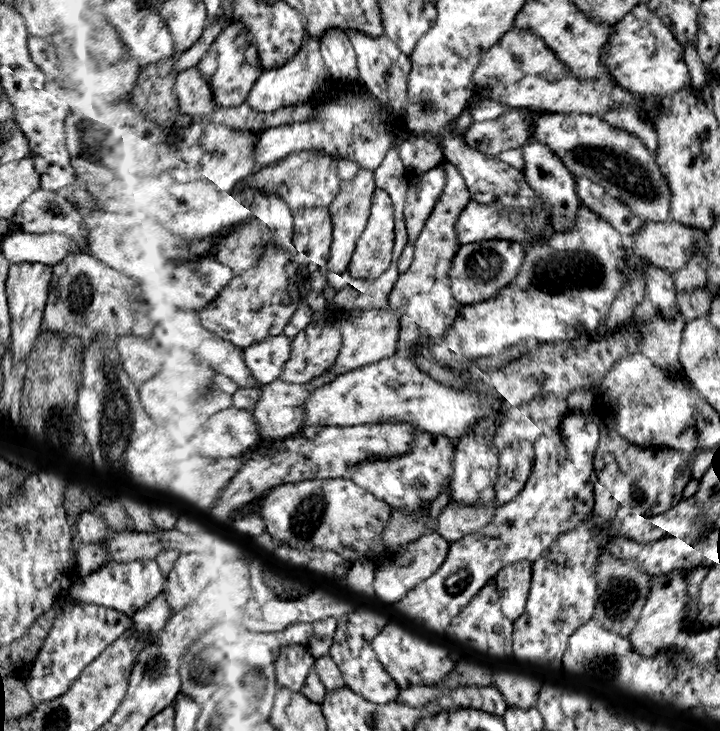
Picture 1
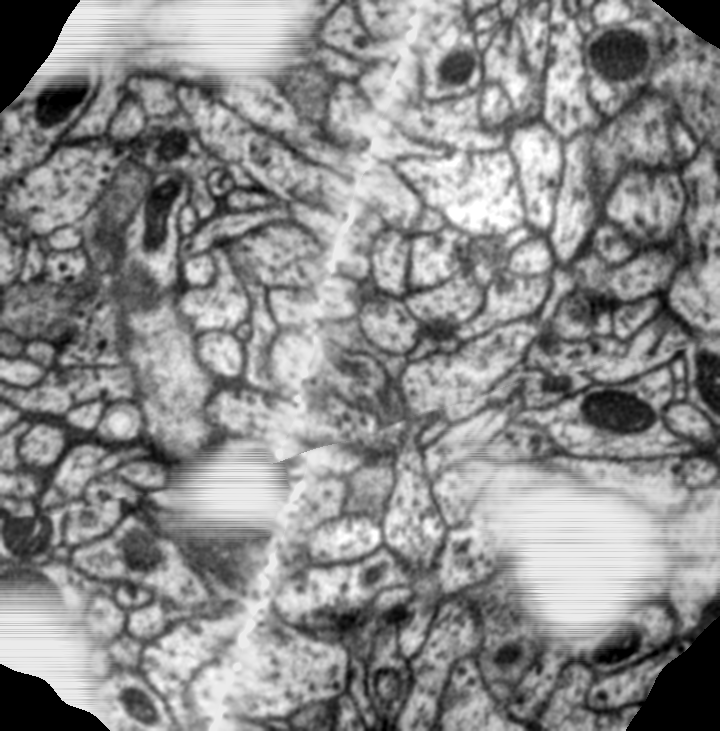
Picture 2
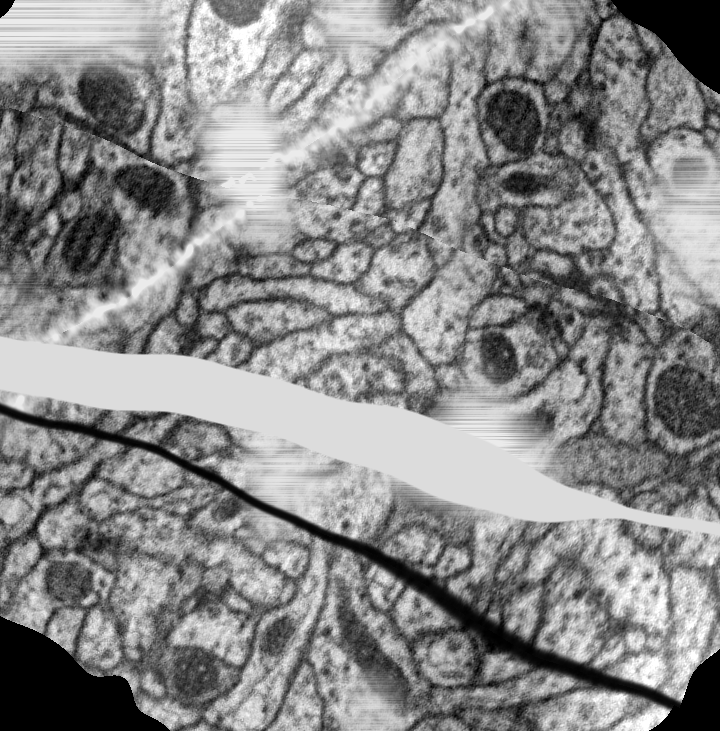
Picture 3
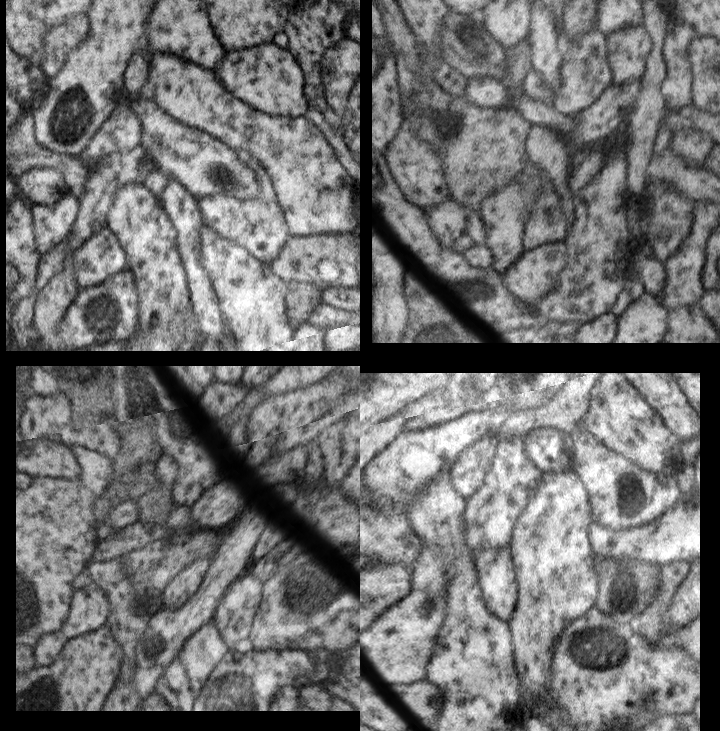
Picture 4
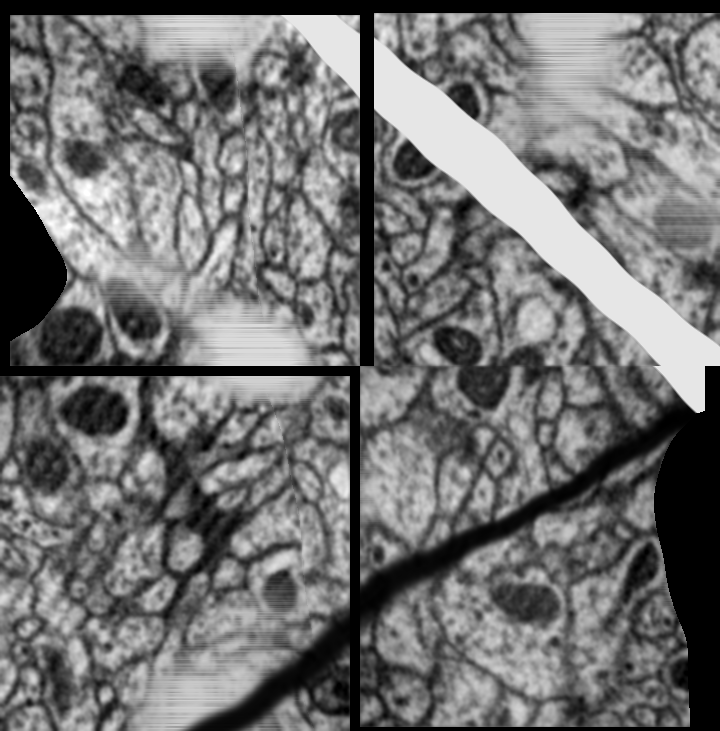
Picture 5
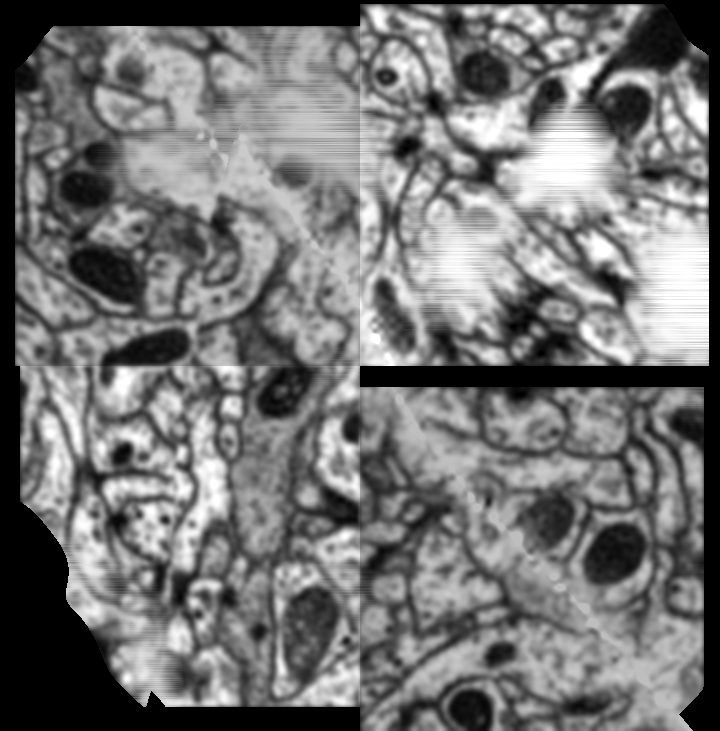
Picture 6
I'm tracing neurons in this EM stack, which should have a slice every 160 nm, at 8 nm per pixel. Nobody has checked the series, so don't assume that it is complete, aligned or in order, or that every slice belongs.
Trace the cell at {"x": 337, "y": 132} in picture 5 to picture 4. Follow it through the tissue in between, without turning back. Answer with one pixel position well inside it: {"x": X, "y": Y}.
{"x": 719, "y": 85}

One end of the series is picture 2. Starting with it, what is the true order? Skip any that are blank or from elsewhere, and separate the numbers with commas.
2, 1, 4, 5, 3, 6

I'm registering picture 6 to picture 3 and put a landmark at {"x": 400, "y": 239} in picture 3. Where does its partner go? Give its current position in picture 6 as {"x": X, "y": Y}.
{"x": 435, "y": 337}

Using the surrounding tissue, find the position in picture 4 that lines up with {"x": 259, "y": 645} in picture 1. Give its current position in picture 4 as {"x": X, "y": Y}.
{"x": 256, "y": 665}

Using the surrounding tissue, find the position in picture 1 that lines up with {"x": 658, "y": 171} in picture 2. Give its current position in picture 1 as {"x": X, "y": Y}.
{"x": 512, "y": 18}

